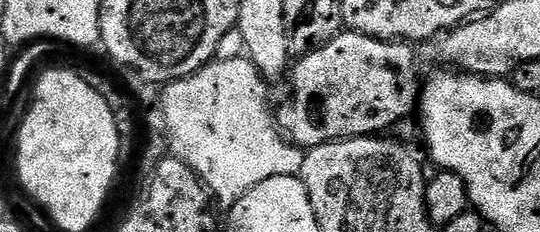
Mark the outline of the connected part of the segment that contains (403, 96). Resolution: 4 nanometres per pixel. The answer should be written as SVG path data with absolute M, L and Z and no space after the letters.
M341 31L335 37L317 45L315 49L303 54L299 58L300 61L291 66L290 78L292 77L292 98L281 107L280 113L278 109L278 128L285 138L291 144L300 146L301 149L307 151L325 145L328 141L342 141L349 137L371 137L373 135L383 134L385 131L391 130L394 123L398 123L403 117L413 116L414 110L417 108L420 99L420 90L422 88L422 76L420 77L420 61L416 58L416 53L411 44L403 41L380 41L377 37L367 37L361 33L351 31Z

